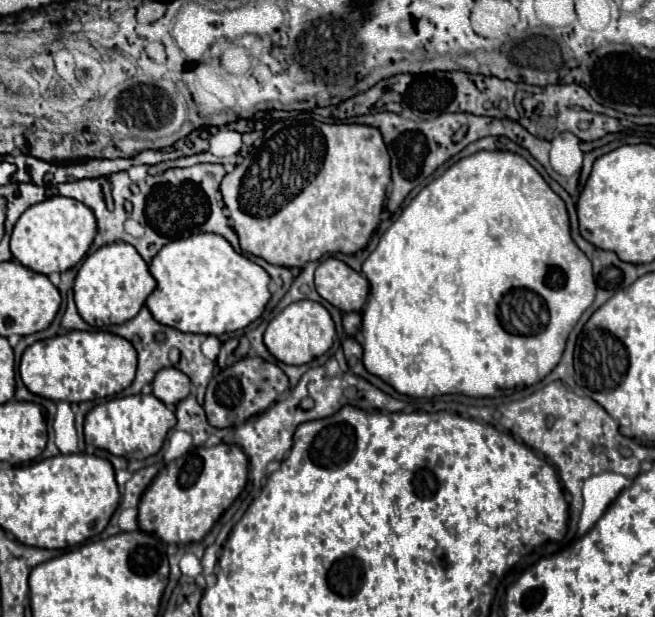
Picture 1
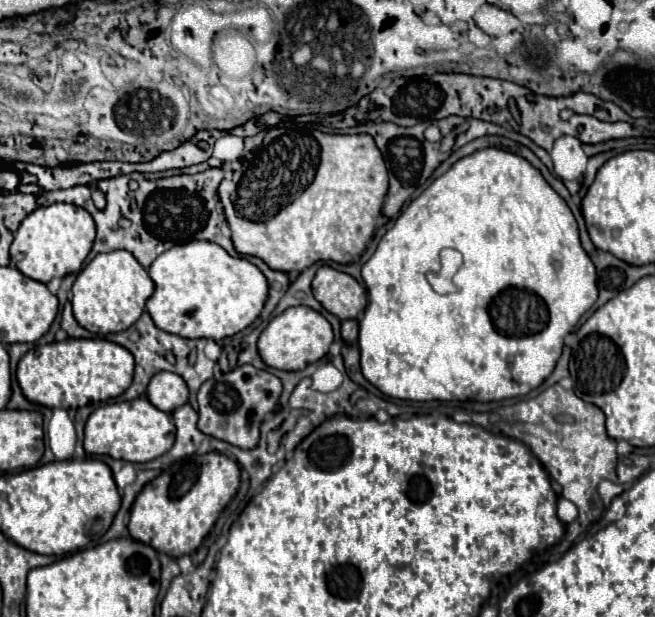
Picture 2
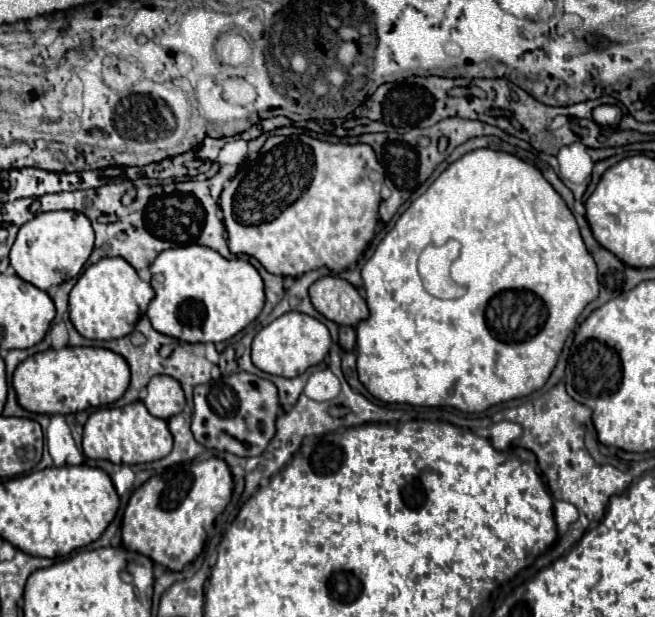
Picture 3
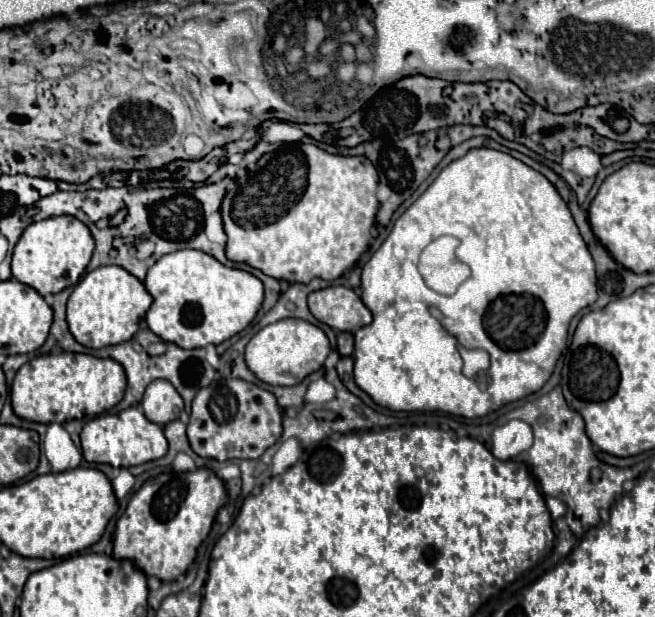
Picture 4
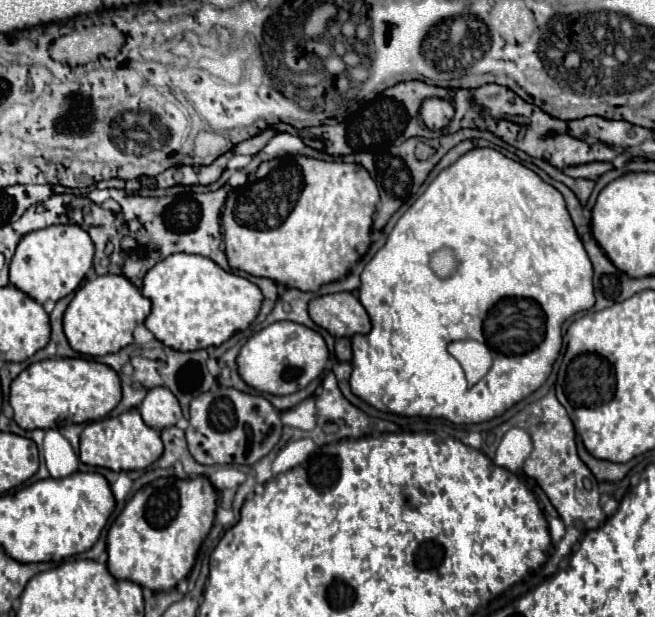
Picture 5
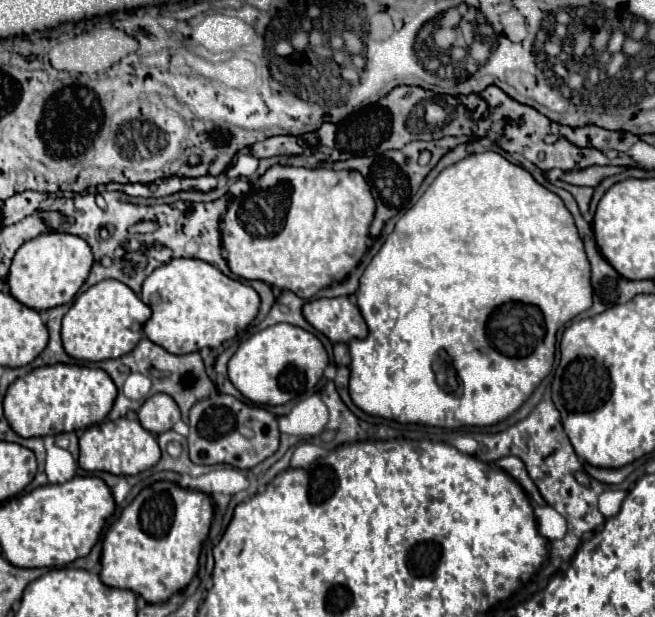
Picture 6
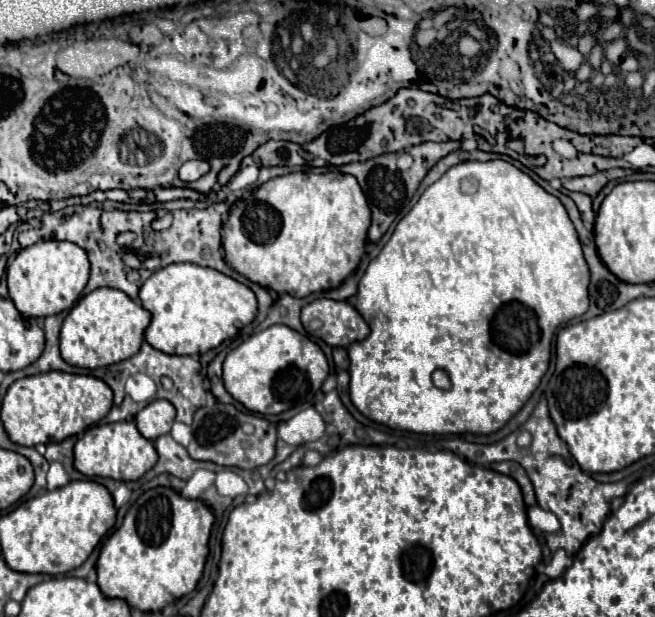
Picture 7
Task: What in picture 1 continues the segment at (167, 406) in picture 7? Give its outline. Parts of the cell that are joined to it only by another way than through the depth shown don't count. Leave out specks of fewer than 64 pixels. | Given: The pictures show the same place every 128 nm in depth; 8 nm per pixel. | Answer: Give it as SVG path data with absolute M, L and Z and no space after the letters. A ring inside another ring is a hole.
M162 368L152 382L152 394L164 402L168 408L176 406L180 400L184 400L192 392L192 384L184 372L176 368Z

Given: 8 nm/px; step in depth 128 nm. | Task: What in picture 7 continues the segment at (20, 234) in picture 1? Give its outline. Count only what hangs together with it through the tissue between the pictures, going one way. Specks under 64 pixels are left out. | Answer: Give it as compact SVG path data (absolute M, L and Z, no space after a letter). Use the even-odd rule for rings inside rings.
M42 240L18 252L6 270L8 290L14 306L24 318L46 318L70 310L80 298L90 276L86 252L72 242Z

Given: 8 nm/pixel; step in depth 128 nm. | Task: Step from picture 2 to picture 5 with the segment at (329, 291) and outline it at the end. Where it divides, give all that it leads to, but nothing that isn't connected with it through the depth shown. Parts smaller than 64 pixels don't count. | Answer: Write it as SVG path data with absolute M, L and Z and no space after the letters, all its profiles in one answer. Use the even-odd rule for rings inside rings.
M352 292L316 296L308 304L310 318L334 338L350 338L370 332L370 318Z

